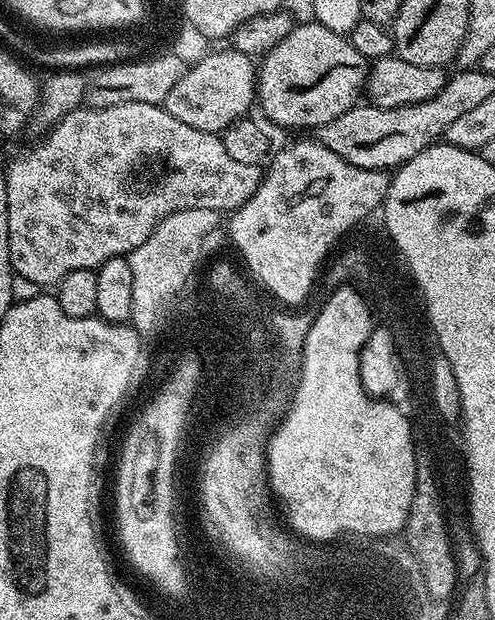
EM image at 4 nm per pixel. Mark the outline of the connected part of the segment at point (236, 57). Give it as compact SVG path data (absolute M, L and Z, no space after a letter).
M230 47L217 48L208 53L194 65L184 68L181 79L173 86L173 91L163 101L163 108L181 119L197 131L222 134L233 122L248 116L247 109L257 101L257 65L252 58L246 57Z

